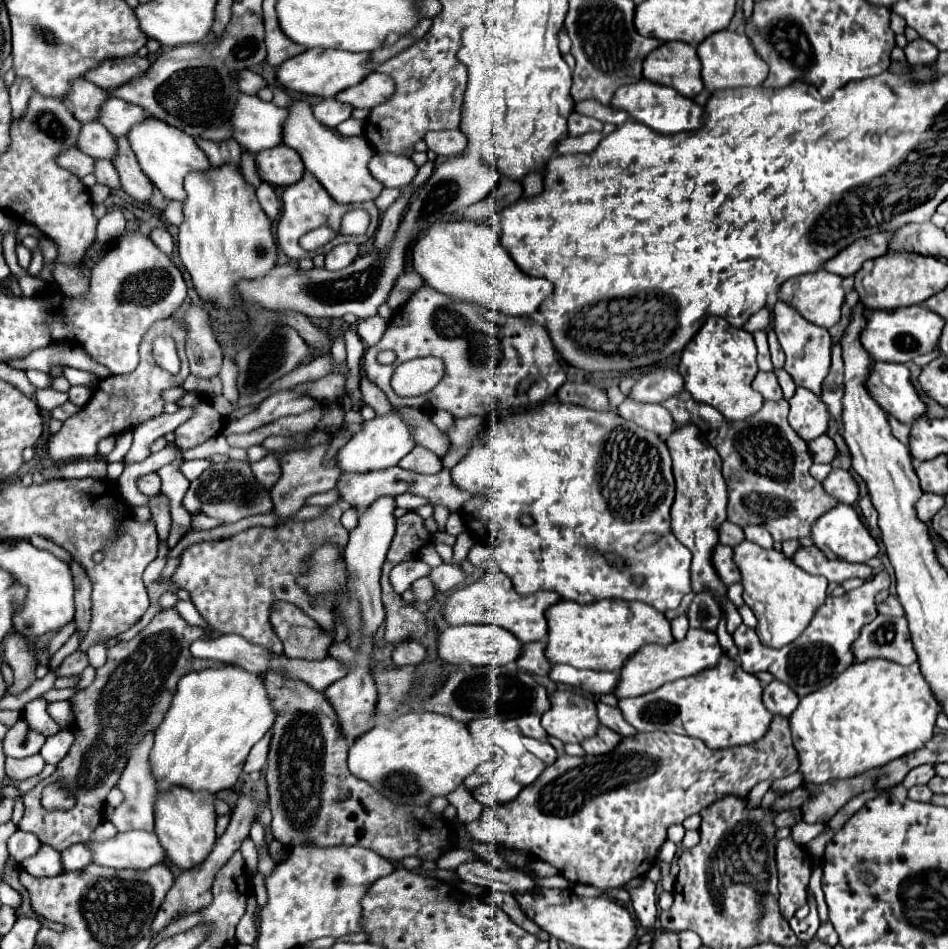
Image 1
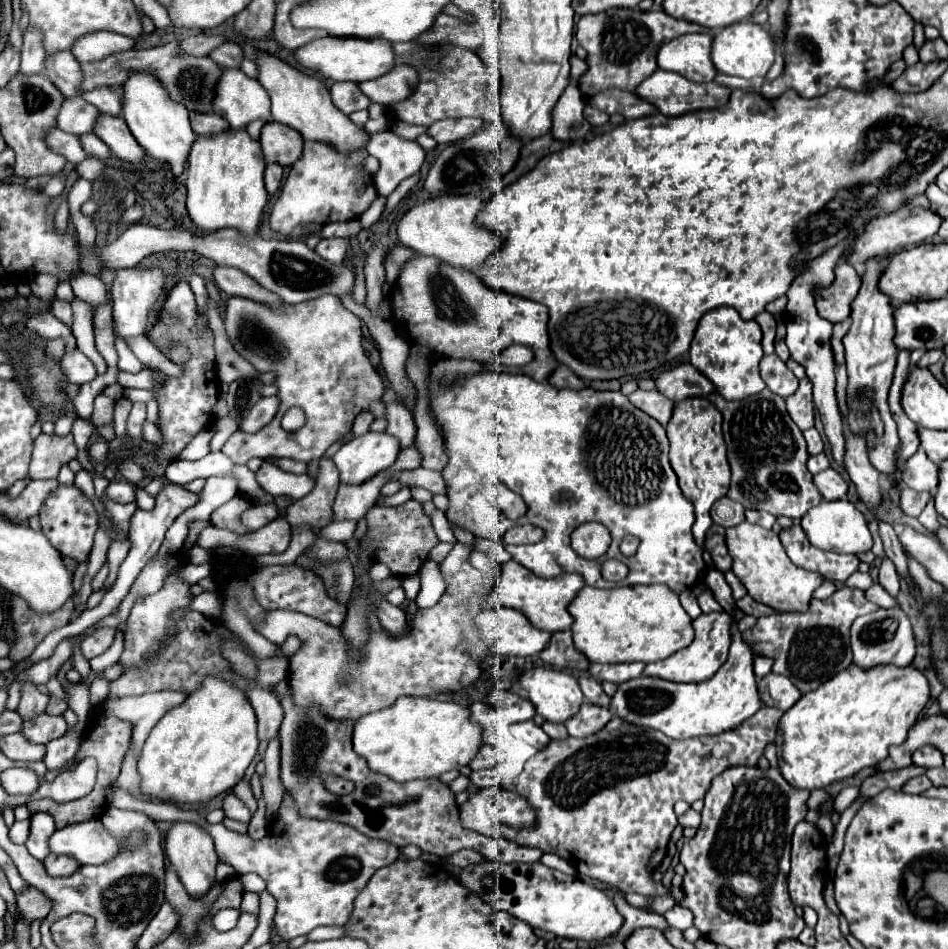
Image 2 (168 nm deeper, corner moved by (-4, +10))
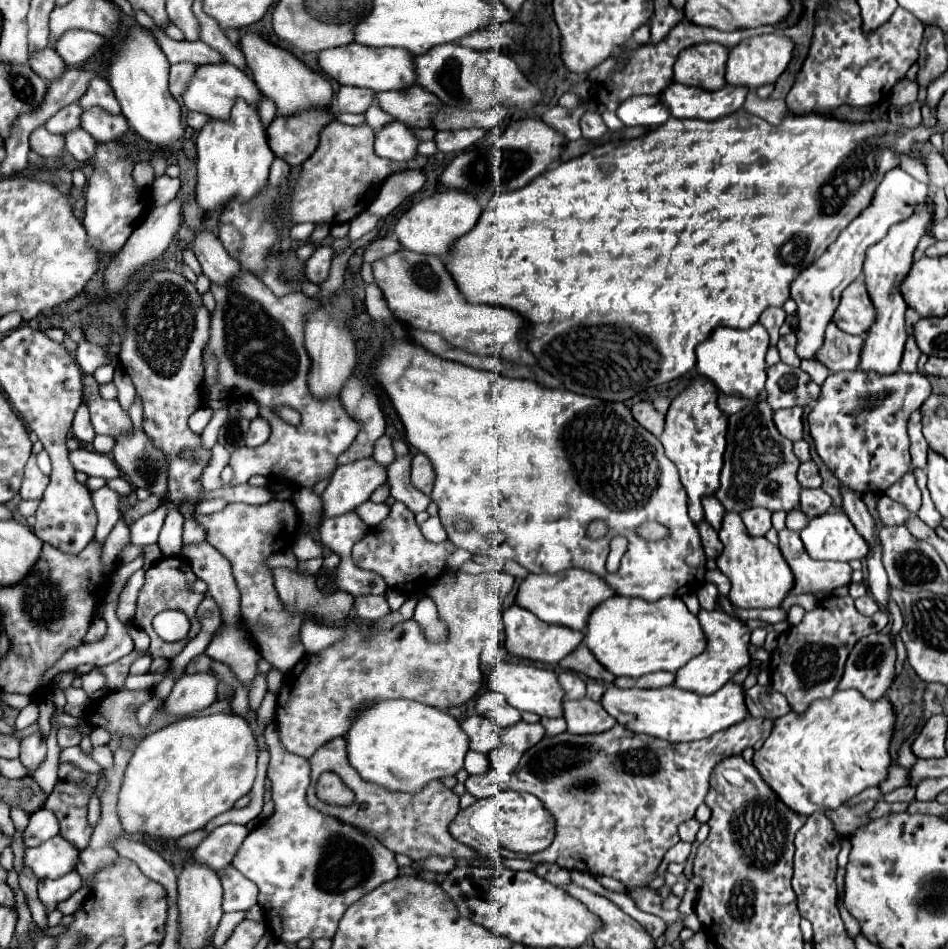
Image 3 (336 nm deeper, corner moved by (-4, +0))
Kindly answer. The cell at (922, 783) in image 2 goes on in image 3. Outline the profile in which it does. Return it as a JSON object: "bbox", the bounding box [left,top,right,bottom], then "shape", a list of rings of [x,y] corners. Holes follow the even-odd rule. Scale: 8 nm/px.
{"bbox":[885,786,915,802],"shape":[[[905,786],[905,788],[897,788],[889,794],[885,794],[887,802],[911,802],[915,800],[915,788],[913,786]]]}

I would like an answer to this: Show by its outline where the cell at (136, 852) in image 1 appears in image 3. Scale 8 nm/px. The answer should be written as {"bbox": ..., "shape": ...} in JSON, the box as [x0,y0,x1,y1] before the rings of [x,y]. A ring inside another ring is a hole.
{"bbox":[25,836,79,878],"shape":[[[55,836],[41,846],[25,850],[25,864],[33,870],[37,878],[59,878],[71,870],[75,870],[75,856],[79,856],[77,848],[71,848],[67,840]]]}

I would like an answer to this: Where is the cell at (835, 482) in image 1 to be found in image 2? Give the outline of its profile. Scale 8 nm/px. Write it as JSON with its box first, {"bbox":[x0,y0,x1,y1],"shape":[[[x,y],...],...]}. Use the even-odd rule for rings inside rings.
{"bbox":[813,468,847,500],"shape":[[[827,468],[827,470],[819,472],[819,474],[815,474],[813,482],[815,482],[815,486],[819,488],[819,492],[823,494],[825,500],[839,500],[839,498],[847,496],[845,478],[833,468]]]}

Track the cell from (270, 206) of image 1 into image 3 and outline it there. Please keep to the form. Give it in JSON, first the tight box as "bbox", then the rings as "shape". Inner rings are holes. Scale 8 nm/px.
{"bbox":[269,158,289,186],"shape":[[[275,158],[273,164],[271,164],[271,170],[269,170],[269,180],[271,180],[271,186],[279,186],[289,174],[289,164],[281,158]]]}

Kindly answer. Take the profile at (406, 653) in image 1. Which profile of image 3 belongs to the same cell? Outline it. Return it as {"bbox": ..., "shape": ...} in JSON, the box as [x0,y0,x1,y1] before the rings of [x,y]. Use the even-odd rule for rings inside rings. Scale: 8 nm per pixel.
{"bbox":[355,594,389,622],"shape":[[[365,594],[365,596],[357,596],[355,598],[355,612],[359,618],[377,622],[379,618],[383,618],[389,610],[389,604],[385,600],[385,596],[373,596],[373,594]]]}

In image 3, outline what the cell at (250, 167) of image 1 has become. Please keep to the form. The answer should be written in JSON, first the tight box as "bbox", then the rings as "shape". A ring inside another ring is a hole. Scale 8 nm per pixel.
{"bbox":[259,96,277,124],"shape":[[[261,96],[261,102],[259,102],[259,116],[263,120],[263,124],[271,124],[271,120],[275,118],[277,114],[277,108],[275,108],[275,102],[267,100],[267,96]]]}

